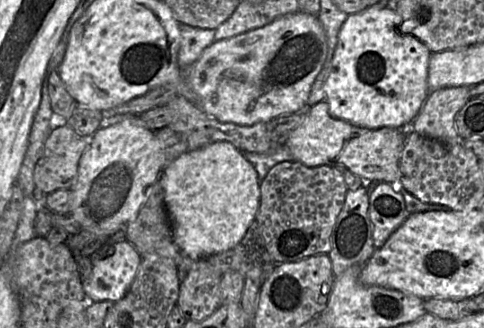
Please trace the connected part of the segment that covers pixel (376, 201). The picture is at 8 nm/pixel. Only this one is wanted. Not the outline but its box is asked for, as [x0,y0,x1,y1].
[369,183,409,248]

